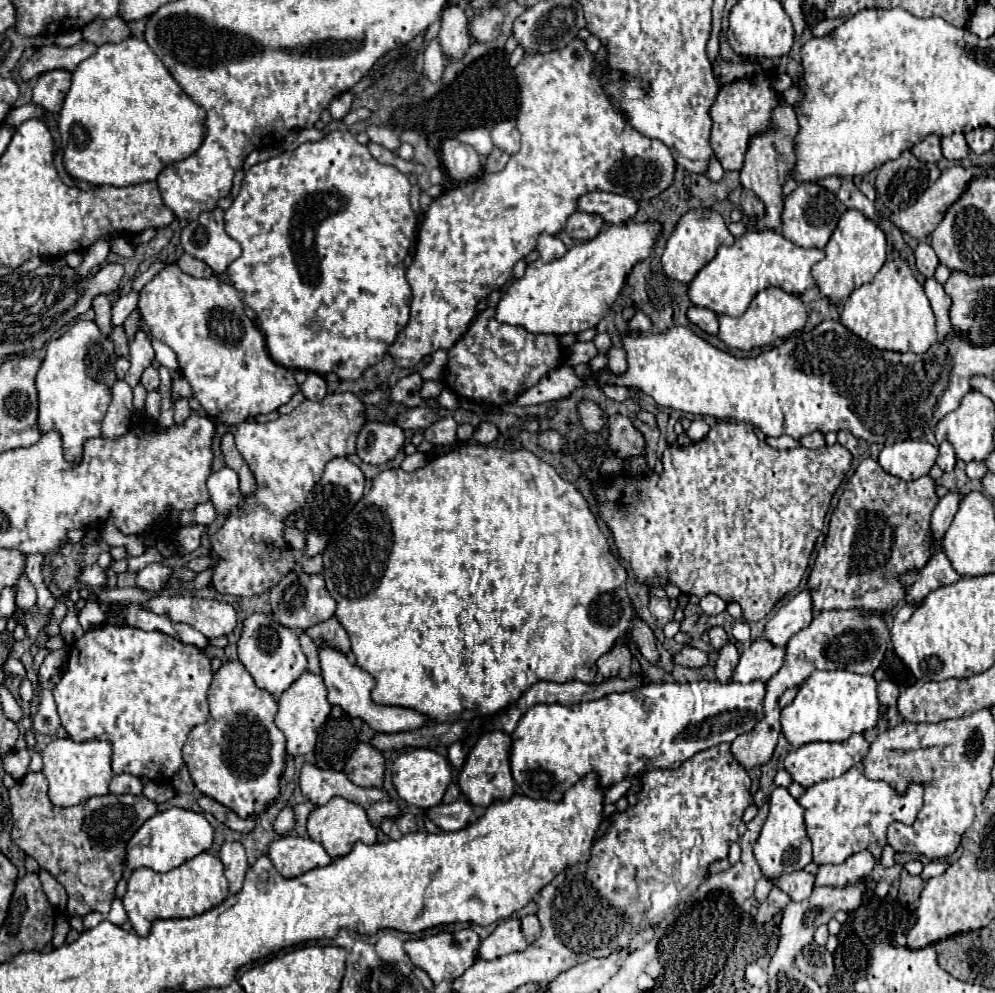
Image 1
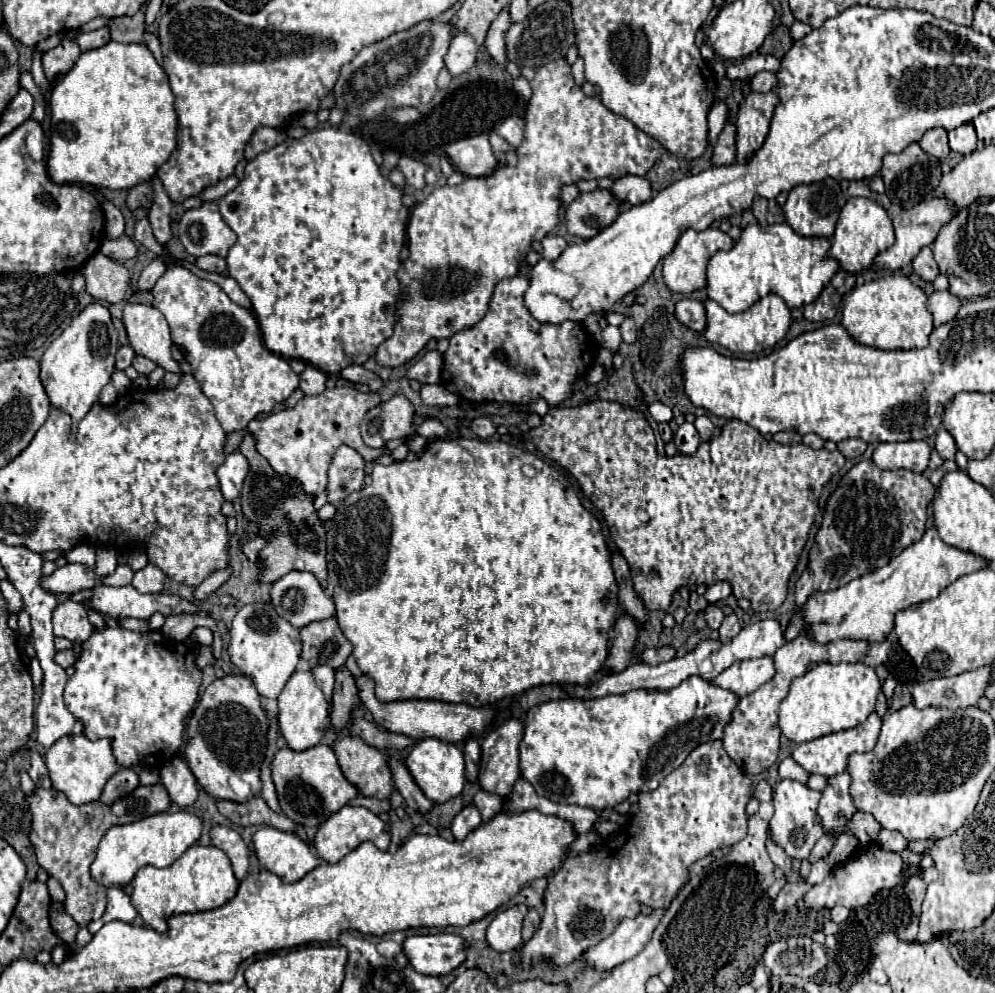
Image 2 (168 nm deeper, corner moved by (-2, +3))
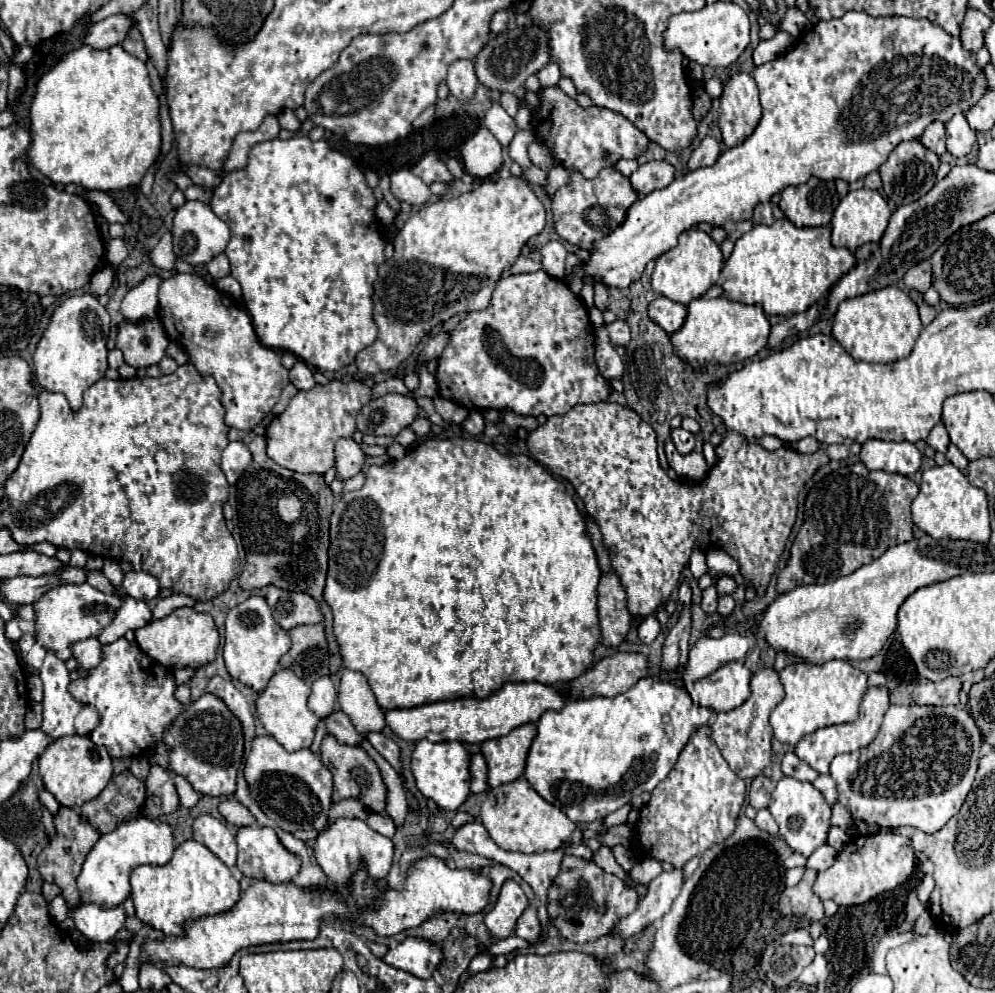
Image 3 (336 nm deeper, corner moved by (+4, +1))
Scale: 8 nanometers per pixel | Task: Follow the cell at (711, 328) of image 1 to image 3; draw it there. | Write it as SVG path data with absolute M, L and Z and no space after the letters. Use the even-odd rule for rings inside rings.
M657 297L649 305L649 317L659 327L663 327L669 335L673 335L683 327L683 323L687 319L687 307L677 301L671 301L667 297Z

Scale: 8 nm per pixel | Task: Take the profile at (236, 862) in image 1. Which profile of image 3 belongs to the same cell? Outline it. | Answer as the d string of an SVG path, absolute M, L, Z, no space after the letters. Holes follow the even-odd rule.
M201 815L193 823L193 839L211 849L227 867L237 863L235 833L211 815Z

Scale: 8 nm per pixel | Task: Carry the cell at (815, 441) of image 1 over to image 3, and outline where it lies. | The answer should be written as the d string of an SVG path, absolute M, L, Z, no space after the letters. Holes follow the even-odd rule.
M803 437L803 439L795 441L795 443L791 443L791 447L795 451L799 451L799 453L815 453L819 449L819 443L817 443L815 437Z

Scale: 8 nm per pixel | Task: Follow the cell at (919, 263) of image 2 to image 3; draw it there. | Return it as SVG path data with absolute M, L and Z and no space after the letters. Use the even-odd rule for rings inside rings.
M927 259L917 263L915 267L911 267L903 277L903 281L909 289L917 289L921 293L925 293L931 287L931 279L933 279L933 273L931 273L931 263Z

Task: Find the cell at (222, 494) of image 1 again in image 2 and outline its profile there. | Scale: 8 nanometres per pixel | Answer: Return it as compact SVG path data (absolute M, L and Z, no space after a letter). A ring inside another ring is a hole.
M239 451L229 453L227 459L223 461L223 465L217 469L221 491L227 501L233 501L241 493L247 471L249 471L249 463L247 463L245 455Z

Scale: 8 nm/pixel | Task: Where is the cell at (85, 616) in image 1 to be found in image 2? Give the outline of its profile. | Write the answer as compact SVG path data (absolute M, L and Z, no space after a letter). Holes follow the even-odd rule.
M67 599L59 603L51 615L53 615L53 629L57 637L71 639L73 643L85 643L87 637L91 637L93 633L93 627L87 619L87 611L81 603Z

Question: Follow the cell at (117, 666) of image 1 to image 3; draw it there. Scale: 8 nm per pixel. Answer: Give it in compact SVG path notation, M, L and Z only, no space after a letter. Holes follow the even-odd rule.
M119 637L117 641L103 645L101 647L101 663L95 669L91 669L87 673L87 677L79 677L77 681L69 683L69 693L77 701L93 705L99 711L101 721L89 733L89 739L93 739L93 743L105 747L109 751L111 759L141 757L155 743L159 743L163 739L163 733L173 725L177 715L183 711L183 705L175 697L175 689L177 689L177 683L175 683L173 673L167 667L153 661L149 655L145 655L145 651L141 651L139 645L129 643L125 637Z

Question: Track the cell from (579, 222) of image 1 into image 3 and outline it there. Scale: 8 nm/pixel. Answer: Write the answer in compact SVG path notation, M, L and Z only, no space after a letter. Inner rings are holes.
M615 167L601 169L595 179L585 179L581 173L571 173L571 181L553 195L555 229L561 239L579 245L581 249L591 249L595 239L609 235L613 227L623 223L625 211L635 199L637 193L633 191L629 179L623 177Z

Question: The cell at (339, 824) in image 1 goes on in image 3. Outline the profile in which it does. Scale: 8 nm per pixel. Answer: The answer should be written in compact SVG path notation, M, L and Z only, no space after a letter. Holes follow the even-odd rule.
M337 819L333 825L329 825L315 841L313 847L317 865L323 869L323 873L333 881L335 885L343 885L349 881L349 877L357 871L359 859L365 859L369 875L373 879L383 879L389 873L391 859L393 859L393 843L389 837L383 837L381 833L373 831L365 821L361 819Z

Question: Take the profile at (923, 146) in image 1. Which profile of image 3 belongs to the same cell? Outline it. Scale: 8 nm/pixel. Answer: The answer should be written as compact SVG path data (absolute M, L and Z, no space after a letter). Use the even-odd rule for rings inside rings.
M933 121L919 139L929 151L943 155L945 153L945 127L939 121Z

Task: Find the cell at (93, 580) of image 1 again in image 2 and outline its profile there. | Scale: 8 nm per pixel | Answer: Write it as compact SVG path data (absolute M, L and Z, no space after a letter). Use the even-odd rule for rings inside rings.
M67 563L55 569L51 575L41 577L41 587L53 595L61 595L61 593L73 595L83 589L91 589L91 585L95 583L97 583L97 577L93 569L79 563Z

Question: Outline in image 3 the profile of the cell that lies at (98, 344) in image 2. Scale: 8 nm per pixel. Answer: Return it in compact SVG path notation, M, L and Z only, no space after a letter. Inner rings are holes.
M83 293L65 299L51 317L47 331L37 343L33 355L35 383L41 391L53 391L67 397L71 411L77 413L81 407L83 391L97 383L107 371L107 337L111 317L107 309L97 301L95 295Z

